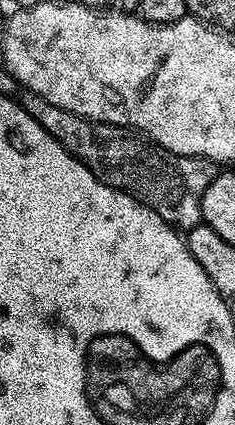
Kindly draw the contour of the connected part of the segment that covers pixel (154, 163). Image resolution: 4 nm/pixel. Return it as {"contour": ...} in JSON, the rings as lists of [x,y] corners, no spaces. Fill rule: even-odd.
{"contour":[[[27,92],[22,96],[21,108],[29,112],[29,116],[37,120],[37,124],[45,128],[45,132],[53,136],[55,142],[60,142],[63,149],[71,153],[72,158],[86,164],[93,176],[97,176],[104,184],[119,191],[120,195],[134,198],[138,205],[147,206],[168,227],[186,232],[192,226],[200,225],[203,217],[201,200],[205,188],[209,188],[216,176],[216,163],[209,162],[206,158],[169,152],[164,146],[157,146],[146,137],[136,136],[126,127],[82,118],[79,114],[57,108],[57,104],[51,104],[40,94]]]}

